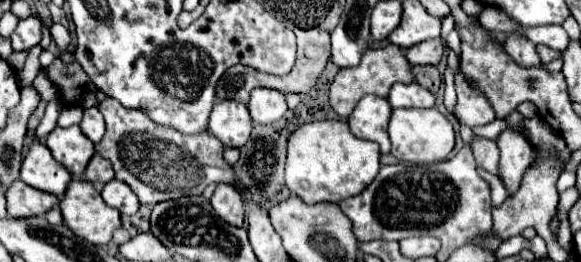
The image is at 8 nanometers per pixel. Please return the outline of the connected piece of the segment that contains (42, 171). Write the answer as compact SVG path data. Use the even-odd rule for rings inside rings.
M33 137L31 147L21 163L19 179L39 191L47 191L61 197L73 177L69 177L69 171L65 171L65 167L53 159L45 143Z

